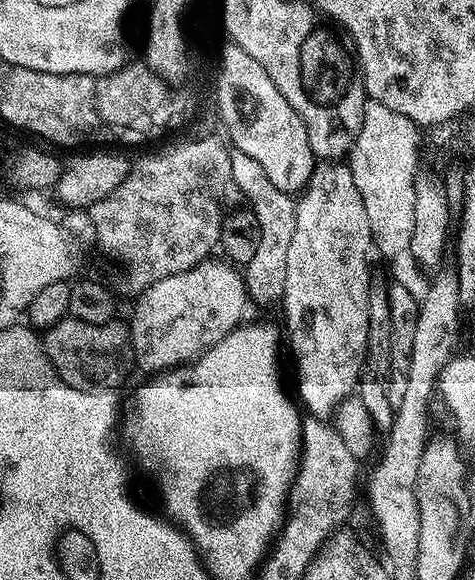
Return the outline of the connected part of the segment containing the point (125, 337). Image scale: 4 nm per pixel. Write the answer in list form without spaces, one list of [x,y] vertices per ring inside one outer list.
[[[68,317],[46,328],[41,339],[43,352],[65,385],[82,391],[115,391],[126,381],[131,367],[133,371],[131,328],[126,322],[119,322],[118,318],[113,318],[98,327]]]

